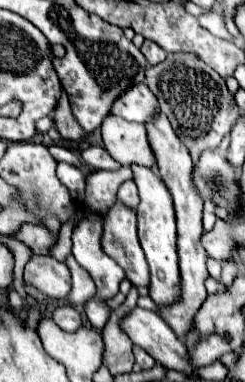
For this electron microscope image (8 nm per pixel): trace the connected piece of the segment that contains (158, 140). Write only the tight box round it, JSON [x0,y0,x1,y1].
[147,114,209,338]

